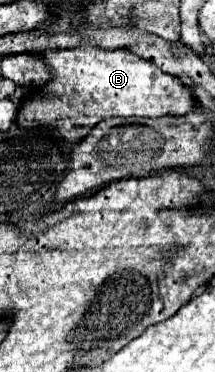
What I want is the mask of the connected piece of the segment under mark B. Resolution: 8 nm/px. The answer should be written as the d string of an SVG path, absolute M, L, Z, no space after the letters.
M80 45L78 49L48 49L44 51L46 67L54 79L42 87L44 97L22 105L16 121L22 129L50 127L66 143L84 139L90 129L110 117L164 117L186 115L194 107L194 95L184 83L166 75L150 61L122 51L100 51Z

